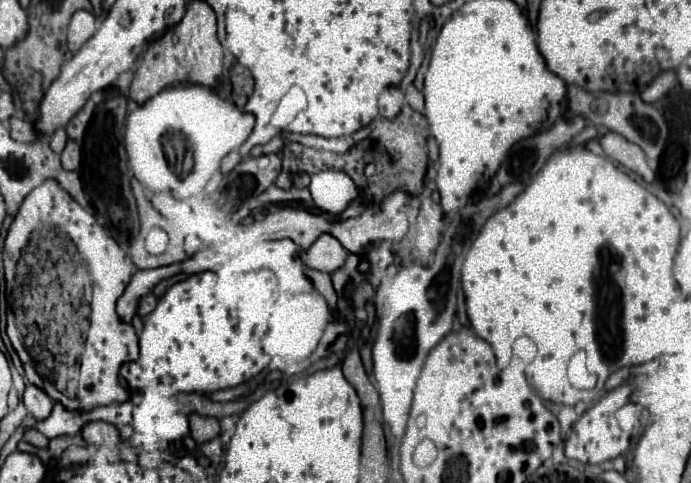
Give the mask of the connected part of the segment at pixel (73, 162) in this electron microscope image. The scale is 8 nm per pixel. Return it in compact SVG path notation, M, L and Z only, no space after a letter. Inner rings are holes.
M69 140L67 146L65 146L65 150L61 152L61 164L63 164L65 170L77 170L79 162L81 162L79 144L75 140Z

